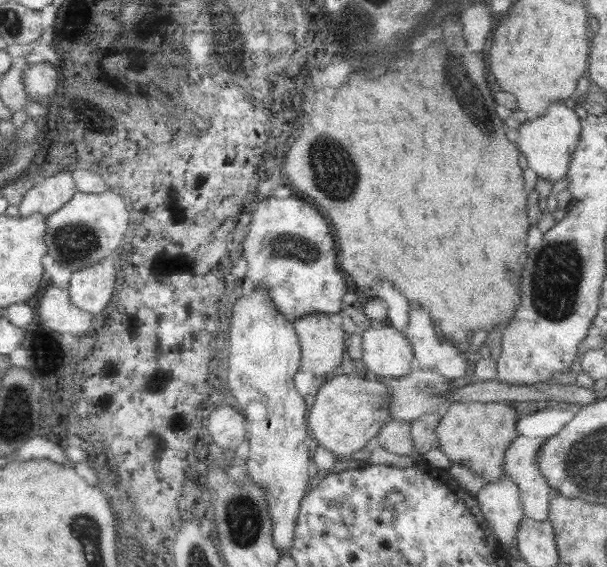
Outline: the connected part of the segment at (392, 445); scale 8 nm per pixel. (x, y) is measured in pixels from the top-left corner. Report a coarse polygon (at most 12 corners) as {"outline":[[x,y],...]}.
{"outline":[[388,420],[375,443],[397,455],[415,453],[411,421]]}

